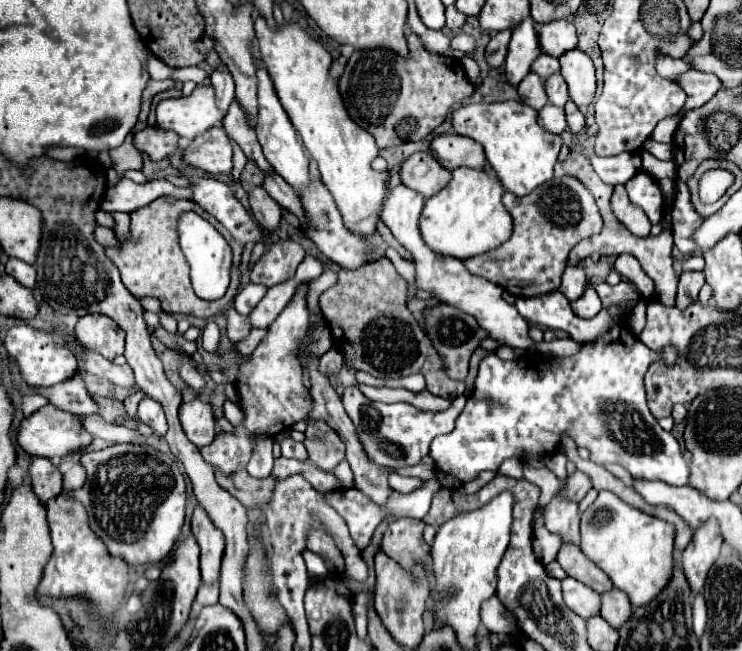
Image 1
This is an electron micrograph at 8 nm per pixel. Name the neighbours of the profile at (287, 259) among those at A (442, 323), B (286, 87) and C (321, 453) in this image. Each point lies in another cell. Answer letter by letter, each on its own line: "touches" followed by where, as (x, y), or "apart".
A: apart
B: apart
C: apart

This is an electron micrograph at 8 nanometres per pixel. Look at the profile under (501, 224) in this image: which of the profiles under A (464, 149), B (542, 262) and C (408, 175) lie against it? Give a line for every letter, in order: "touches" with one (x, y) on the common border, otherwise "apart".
A: touches (468, 167)
B: touches (510, 234)
C: touches (442, 188)

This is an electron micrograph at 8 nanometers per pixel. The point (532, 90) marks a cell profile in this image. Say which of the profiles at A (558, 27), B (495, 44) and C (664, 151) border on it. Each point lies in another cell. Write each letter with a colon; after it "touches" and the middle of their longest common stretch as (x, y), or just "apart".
A: apart
B: apart
C: apart

